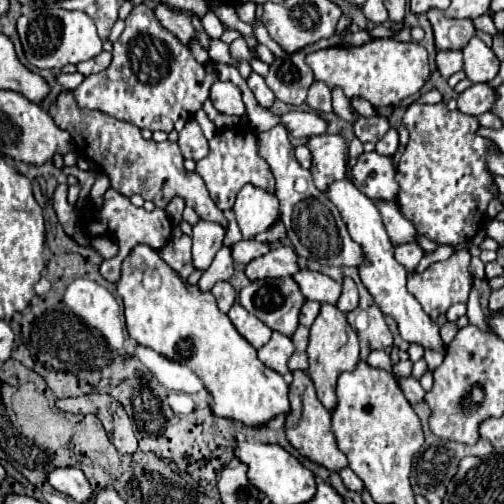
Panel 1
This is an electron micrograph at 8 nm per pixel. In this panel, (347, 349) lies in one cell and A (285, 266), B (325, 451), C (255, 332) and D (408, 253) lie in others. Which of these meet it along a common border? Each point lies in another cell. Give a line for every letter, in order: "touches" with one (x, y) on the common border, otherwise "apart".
A: apart
B: touches (316, 394)
C: apart
D: apart

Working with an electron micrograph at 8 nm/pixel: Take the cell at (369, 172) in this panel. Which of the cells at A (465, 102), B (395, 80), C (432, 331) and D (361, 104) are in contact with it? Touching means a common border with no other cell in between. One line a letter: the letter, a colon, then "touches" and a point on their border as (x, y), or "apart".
A: apart
B: apart
C: touches (361, 191)
D: apart

